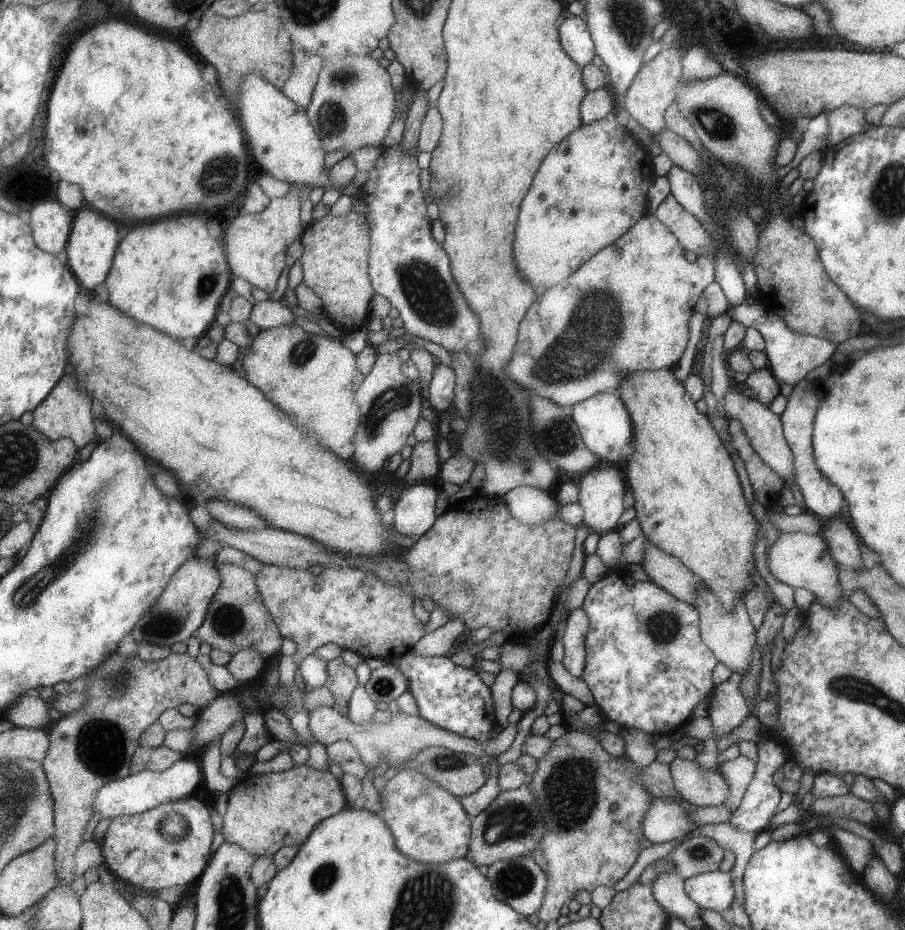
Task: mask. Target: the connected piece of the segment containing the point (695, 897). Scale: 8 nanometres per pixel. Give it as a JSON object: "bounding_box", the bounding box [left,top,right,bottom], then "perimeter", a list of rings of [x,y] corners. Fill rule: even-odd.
{"bounding_box":[682,872,735,913],"perimeter":[[[702,872],[684,879],[682,885],[685,894],[699,909],[720,913],[735,900],[729,872]]]}

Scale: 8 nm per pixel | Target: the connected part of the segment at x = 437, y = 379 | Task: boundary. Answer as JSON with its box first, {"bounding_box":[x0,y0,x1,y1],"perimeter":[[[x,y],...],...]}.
{"bounding_box":[428,364,456,415],"perimeter":[[[439,364],[428,390],[430,404],[439,415],[452,408],[456,393],[455,369]]]}

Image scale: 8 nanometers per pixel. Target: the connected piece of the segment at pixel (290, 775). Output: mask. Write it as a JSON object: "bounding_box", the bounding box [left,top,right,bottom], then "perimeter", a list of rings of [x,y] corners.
{"bounding_box":[221,765,347,857],"perimeter":[[[293,765],[286,771],[246,774],[228,794],[227,810],[223,816],[221,838],[227,843],[235,843],[247,849],[256,857],[274,857],[283,847],[301,845],[323,820],[347,808],[347,796],[341,781],[329,769],[315,769],[308,765]]]}

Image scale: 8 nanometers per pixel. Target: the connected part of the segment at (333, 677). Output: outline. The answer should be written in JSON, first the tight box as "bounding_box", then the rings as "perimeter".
{"bounding_box":[327,655,359,715],"perimeter":[[[342,655],[333,659],[328,666],[329,680],[327,685],[336,696],[336,706],[344,715],[347,714],[348,700],[359,686],[357,674],[352,666],[347,665]]]}

